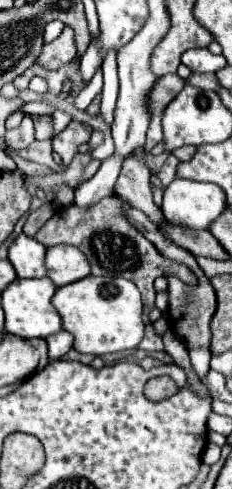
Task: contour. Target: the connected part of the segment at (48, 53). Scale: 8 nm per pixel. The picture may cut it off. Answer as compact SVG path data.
M66 26L64 32L50 44L42 46L40 56L36 58L36 64L40 64L46 70L58 70L64 64L72 62L76 58L76 46L74 46L74 34Z

